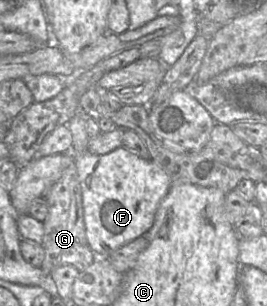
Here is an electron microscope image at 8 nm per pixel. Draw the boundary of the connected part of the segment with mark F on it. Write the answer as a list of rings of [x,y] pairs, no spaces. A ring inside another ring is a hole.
[[[79,111],[68,122],[68,127],[73,138],[71,151],[73,151],[74,162],[77,167],[78,179],[82,190],[87,241],[97,256],[107,257],[108,254],[142,236],[152,227],[158,205],[169,191],[172,180],[157,163],[151,159],[146,160],[139,157],[125,146],[118,147],[103,155],[90,153],[87,149],[90,139],[87,132],[87,120],[87,116]]]

